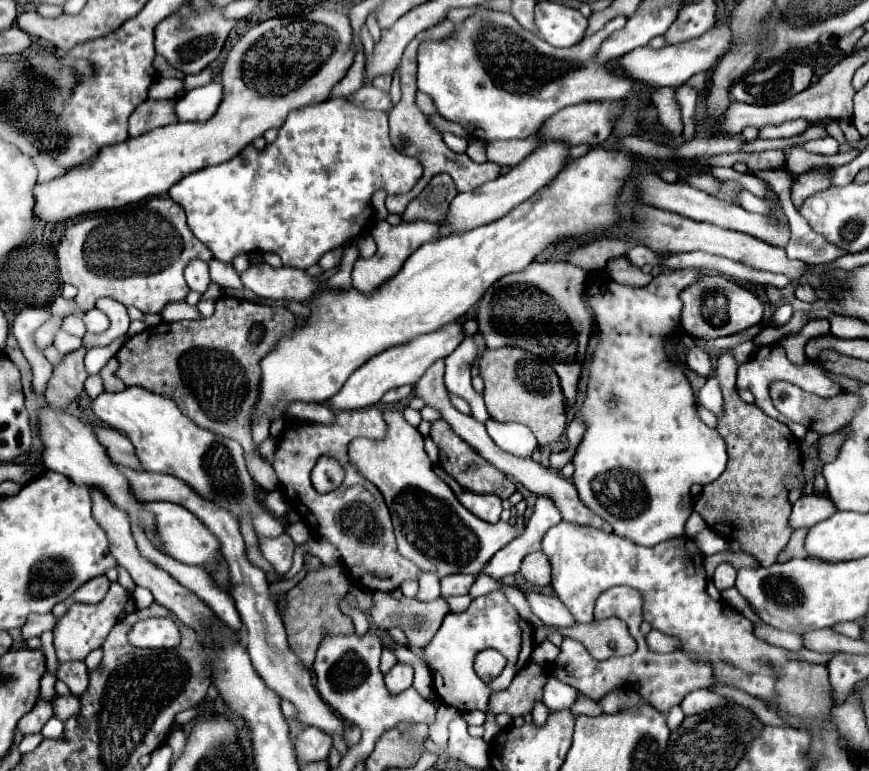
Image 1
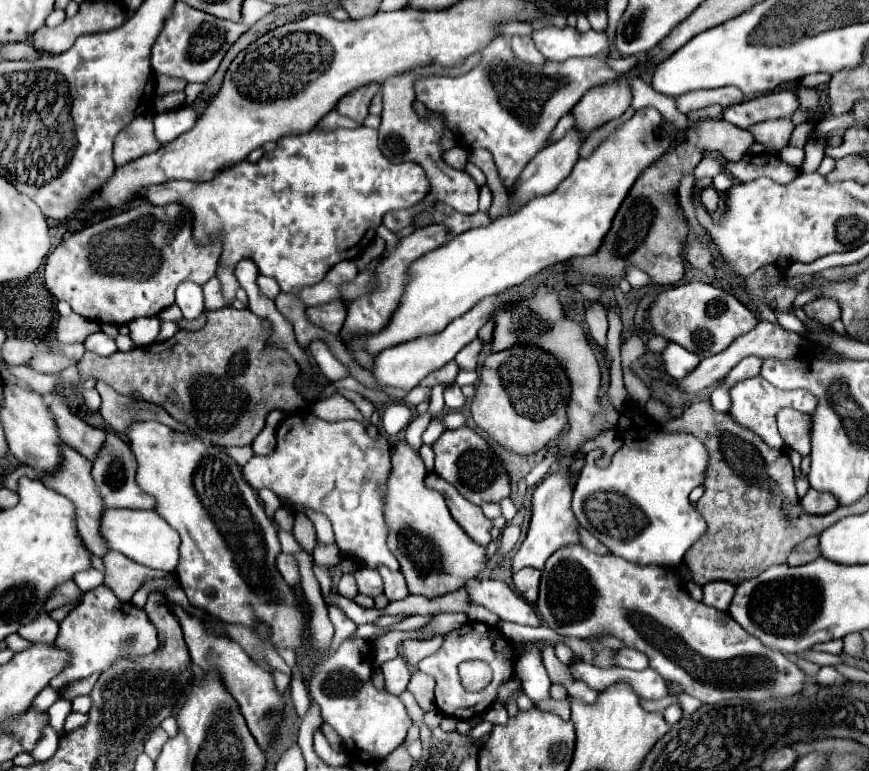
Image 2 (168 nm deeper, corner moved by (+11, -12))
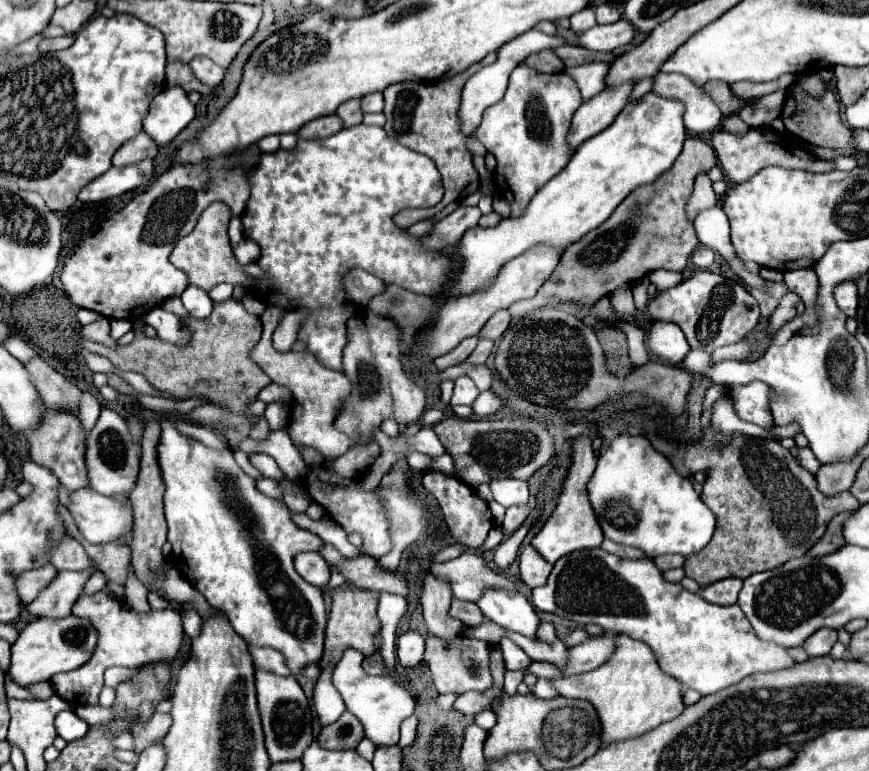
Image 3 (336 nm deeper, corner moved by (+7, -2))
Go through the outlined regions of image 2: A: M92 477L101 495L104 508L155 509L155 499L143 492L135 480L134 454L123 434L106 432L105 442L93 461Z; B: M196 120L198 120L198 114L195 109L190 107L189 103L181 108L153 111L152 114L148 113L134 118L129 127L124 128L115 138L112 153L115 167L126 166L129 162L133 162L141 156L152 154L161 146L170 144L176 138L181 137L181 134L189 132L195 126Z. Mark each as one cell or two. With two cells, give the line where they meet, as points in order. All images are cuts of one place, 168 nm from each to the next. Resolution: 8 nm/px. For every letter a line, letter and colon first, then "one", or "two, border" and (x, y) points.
A: one
B: two, border (152, 114), (154, 137), (161, 145)

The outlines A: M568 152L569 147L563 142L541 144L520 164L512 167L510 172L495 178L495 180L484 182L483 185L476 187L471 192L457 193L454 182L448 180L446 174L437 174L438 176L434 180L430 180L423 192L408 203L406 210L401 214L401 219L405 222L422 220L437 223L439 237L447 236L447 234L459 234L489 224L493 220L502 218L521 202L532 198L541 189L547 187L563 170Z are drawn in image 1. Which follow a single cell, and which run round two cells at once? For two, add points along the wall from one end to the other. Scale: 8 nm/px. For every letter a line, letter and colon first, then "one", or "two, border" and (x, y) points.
A: two, border (457, 193), (447, 209), (438, 224)

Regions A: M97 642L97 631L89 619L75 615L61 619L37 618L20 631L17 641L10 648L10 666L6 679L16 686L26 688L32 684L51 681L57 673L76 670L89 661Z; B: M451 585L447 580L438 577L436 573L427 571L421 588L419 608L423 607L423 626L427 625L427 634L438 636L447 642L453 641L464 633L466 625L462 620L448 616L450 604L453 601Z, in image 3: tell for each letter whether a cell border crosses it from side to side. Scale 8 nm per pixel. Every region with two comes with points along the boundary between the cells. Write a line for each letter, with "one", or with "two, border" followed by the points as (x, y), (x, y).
A: one
B: one

